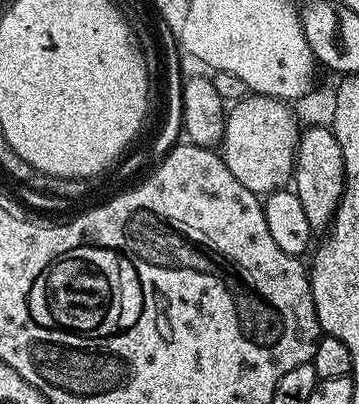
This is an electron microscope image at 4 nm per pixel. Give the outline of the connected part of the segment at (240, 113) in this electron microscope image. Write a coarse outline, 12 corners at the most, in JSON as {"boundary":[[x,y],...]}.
{"boundary":[[260,94],[229,107],[220,153],[265,196],[291,181],[300,126]]}

